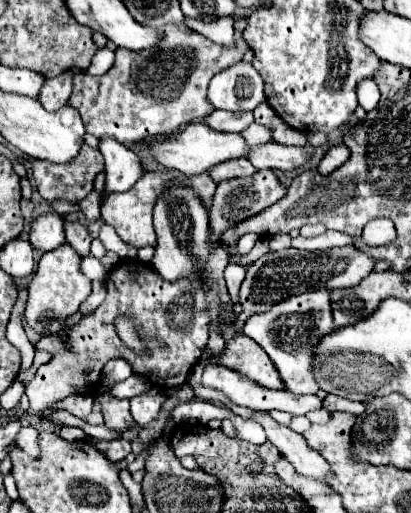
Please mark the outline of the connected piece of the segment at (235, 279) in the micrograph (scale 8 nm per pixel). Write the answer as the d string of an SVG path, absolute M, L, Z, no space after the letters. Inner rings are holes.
M228 264L228 268L226 268L226 286L228 286L228 291L233 302L233 310L237 315L242 311L239 301L239 290L245 278L245 273L245 267L238 266L238 264Z

